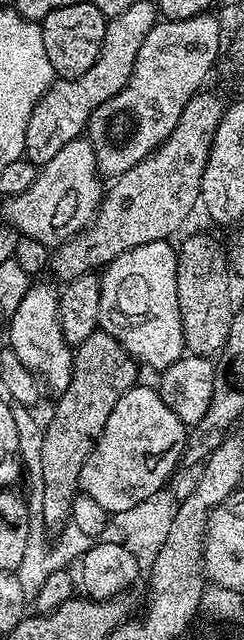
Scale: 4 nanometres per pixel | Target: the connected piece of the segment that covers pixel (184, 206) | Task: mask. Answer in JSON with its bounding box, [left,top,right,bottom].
[51,90,223,282]

